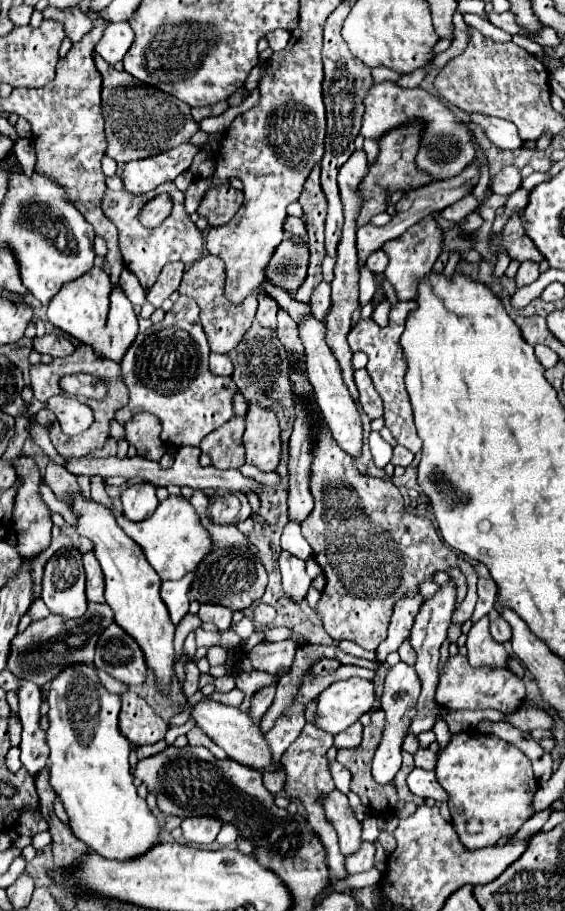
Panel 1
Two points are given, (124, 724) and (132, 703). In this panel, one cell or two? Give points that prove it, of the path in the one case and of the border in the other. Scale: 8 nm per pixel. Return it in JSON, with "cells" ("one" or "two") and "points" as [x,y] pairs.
{"cells":"one","points":[[130,714]]}

